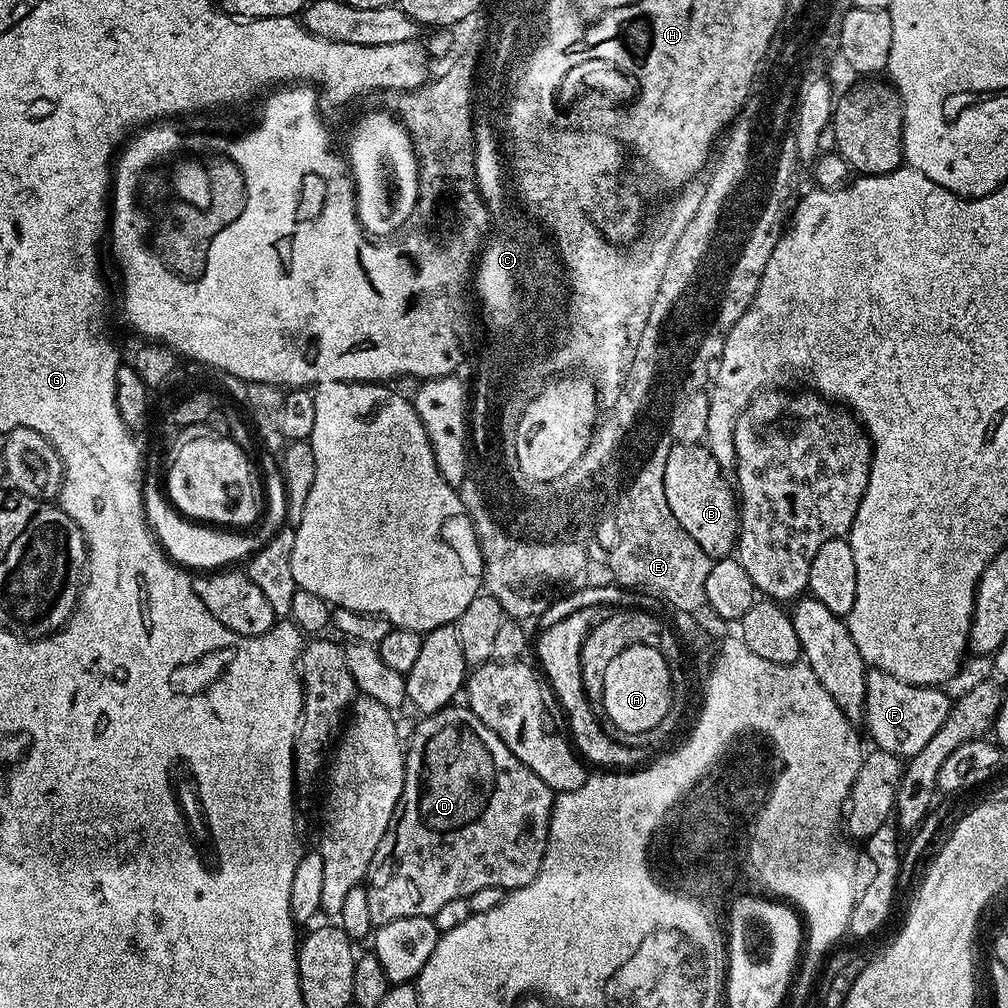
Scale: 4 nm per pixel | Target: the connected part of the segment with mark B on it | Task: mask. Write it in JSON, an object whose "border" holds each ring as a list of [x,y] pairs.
{"border":[[[703,443],[673,444],[666,461],[666,502],[670,502],[670,510],[674,510],[682,530],[713,558],[731,557],[740,534],[738,496],[729,477],[727,480],[724,476],[725,469]]]}

